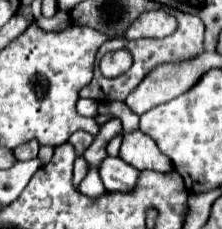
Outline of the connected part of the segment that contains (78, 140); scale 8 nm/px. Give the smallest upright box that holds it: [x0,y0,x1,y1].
[68,130,94,156]

